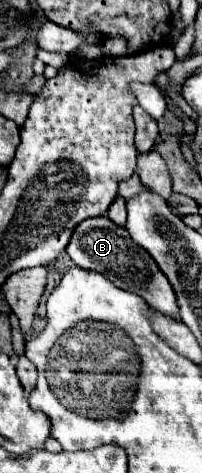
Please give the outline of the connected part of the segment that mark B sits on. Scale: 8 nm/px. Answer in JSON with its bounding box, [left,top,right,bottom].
[66,216,178,320]

